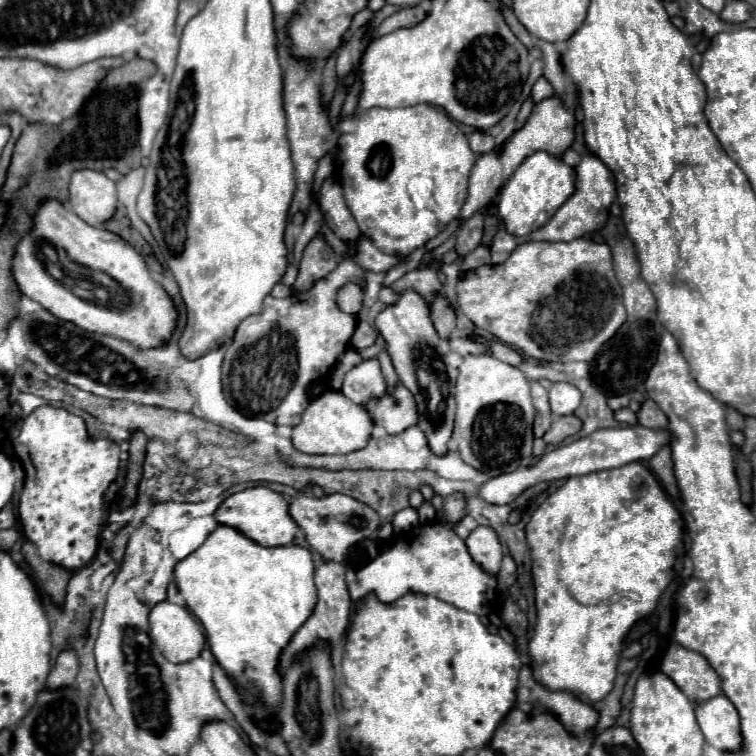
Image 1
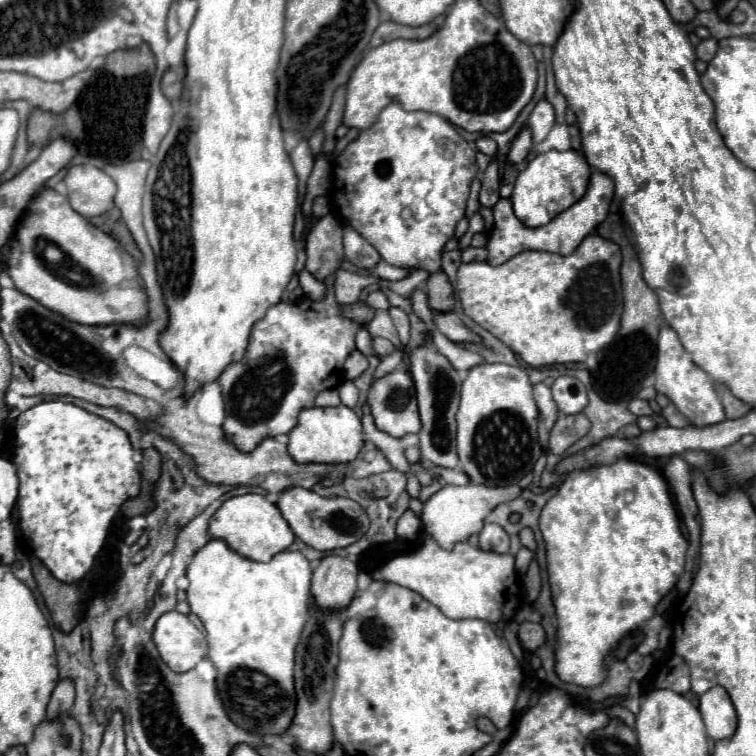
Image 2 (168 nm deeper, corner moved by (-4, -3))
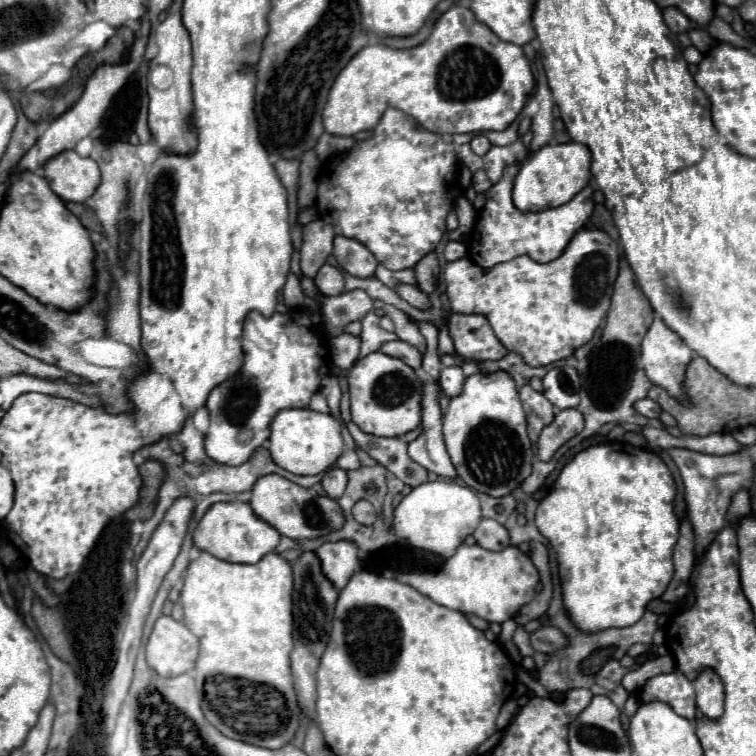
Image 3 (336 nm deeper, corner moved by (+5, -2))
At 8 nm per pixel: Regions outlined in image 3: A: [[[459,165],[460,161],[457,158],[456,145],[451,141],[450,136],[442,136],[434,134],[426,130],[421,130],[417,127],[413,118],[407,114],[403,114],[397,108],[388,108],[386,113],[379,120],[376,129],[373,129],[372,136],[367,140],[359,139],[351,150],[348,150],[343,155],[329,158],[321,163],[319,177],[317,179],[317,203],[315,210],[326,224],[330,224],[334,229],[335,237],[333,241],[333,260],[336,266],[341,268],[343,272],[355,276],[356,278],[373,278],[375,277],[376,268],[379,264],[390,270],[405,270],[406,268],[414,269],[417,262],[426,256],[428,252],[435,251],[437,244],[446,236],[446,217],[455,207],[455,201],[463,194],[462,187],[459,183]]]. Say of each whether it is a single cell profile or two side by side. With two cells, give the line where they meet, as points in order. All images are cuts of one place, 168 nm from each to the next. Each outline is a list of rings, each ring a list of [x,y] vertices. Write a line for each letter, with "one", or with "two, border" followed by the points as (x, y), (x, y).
A: two, border (335, 235), (346, 235), (356, 239), (373, 254), (379, 263)

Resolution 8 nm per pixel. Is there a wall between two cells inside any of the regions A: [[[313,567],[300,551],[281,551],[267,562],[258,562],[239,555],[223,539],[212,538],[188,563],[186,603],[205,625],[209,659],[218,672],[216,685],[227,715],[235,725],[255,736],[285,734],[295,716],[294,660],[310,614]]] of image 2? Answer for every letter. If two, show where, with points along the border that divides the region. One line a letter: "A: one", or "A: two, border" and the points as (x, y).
A: one

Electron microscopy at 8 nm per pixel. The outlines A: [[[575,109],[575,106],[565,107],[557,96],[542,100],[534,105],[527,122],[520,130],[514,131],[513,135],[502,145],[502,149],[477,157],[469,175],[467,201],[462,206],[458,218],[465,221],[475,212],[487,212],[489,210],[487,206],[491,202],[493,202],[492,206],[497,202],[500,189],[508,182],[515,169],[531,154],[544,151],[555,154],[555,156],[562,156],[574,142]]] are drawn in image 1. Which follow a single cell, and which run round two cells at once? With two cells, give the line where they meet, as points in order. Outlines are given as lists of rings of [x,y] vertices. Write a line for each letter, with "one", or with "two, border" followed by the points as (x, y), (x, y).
A: one

